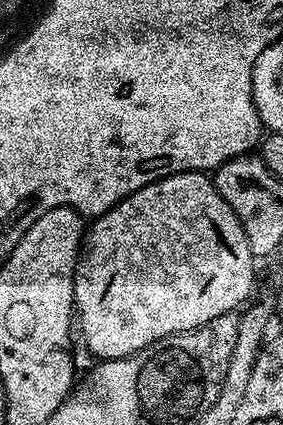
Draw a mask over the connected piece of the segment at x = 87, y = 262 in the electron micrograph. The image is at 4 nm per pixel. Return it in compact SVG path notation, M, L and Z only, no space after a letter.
M204 172L176 173L159 179L115 203L85 230L73 296L80 340L85 340L97 359L119 361L159 339L203 327L219 315L240 310L250 300L253 264L253 252L247 247L247 235L235 211Z

